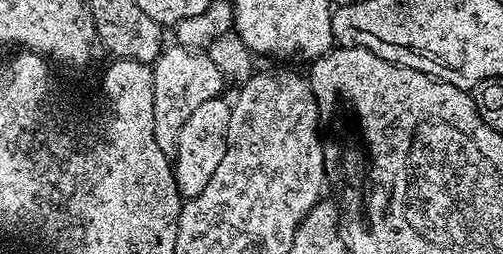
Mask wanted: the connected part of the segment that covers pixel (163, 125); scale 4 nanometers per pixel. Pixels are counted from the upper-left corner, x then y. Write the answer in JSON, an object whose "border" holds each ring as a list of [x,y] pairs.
{"border":[[[182,46],[164,47],[163,52],[155,59],[151,69],[153,74],[153,138],[157,138],[157,146],[167,157],[177,154],[177,146],[181,138],[181,126],[185,126],[189,114],[197,110],[204,102],[220,99],[224,95],[223,71],[209,58],[206,52]]]}

